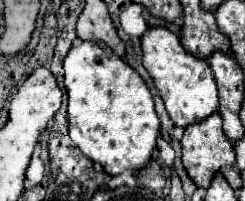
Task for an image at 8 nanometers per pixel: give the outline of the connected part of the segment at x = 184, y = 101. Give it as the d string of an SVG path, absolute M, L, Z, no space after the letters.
M148 28L142 36L142 64L154 80L158 94L164 100L168 116L180 128L202 122L218 110L218 92L214 84L214 76L206 60L200 60L188 54L178 36L168 28Z

